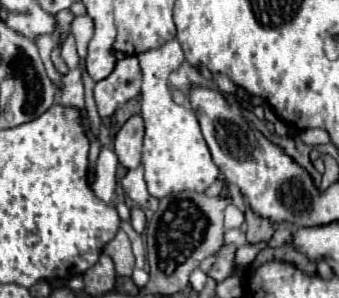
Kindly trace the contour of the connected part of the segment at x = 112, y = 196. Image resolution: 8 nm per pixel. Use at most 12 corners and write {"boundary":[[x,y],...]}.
{"boundary":[[102,145],[92,193],[116,205],[116,153]]}

